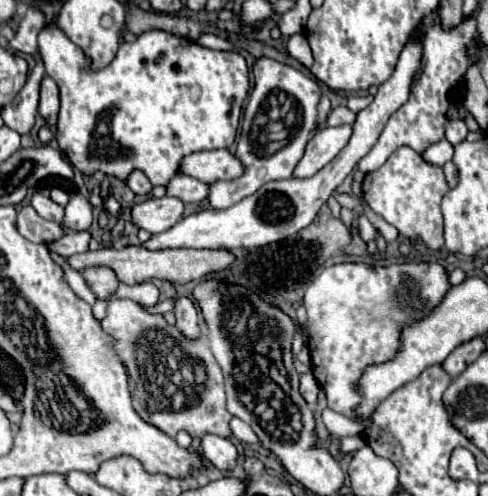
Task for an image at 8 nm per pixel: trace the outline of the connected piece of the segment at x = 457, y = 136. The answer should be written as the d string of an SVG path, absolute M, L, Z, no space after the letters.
M463 119L447 121L447 123L445 123L445 139L447 139L451 145L461 143L465 137L467 137L467 125L465 125Z

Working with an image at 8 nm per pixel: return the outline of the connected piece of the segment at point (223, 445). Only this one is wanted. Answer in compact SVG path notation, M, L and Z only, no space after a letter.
M211 433L201 437L201 455L217 469L233 469L237 463L237 449L231 439Z

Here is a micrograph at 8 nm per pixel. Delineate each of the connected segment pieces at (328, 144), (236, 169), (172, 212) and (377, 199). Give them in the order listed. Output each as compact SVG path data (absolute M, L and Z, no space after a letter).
M353 125L319 129L315 137L307 143L305 155L297 163L293 177L299 177L299 179L313 177L319 169L323 169L329 161L333 161L339 155L339 151L347 145L351 135L353 135Z
M197 151L181 159L179 171L207 185L215 179L235 179L243 173L243 165L229 151Z
M161 197L147 199L143 203L133 205L133 223L137 227L147 229L149 233L163 233L171 229L183 217L185 205L177 197Z
M403 145L395 149L377 171L364 177L362 190L369 209L395 225L403 237L417 237L431 249L439 249L443 245L441 199L449 191L449 185L441 167L427 163L417 151Z

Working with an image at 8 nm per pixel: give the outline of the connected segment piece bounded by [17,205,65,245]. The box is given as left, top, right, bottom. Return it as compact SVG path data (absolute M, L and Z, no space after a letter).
M27 205L19 211L17 229L25 239L29 239L33 243L45 243L45 245L49 245L65 235L65 229L59 223L39 217L31 205Z

